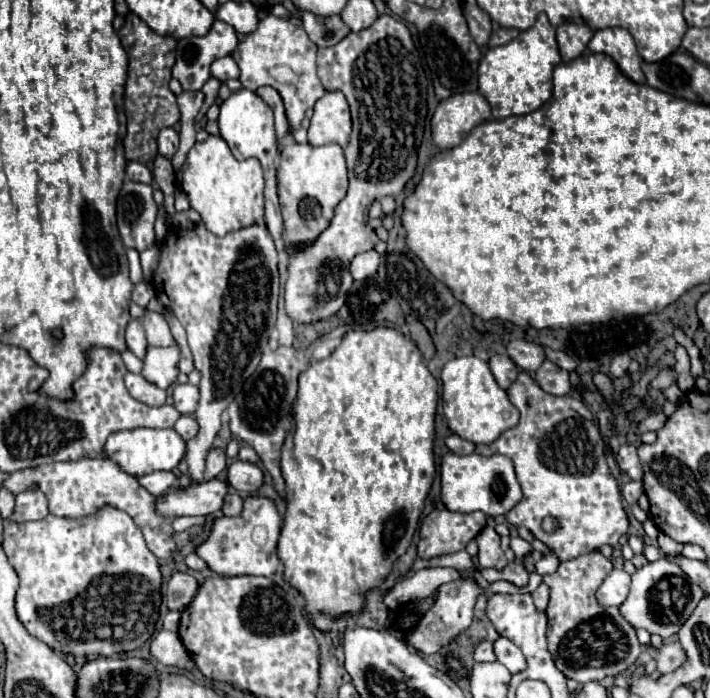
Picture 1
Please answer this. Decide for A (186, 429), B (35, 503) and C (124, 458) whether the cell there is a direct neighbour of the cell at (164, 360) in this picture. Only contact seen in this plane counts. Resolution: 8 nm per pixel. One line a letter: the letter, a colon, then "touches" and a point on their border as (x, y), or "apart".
A: apart
B: apart
C: apart

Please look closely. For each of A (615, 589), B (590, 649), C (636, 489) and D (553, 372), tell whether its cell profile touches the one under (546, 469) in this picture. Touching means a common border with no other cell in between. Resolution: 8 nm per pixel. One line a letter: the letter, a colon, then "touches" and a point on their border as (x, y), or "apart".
A: apart
B: touches (580, 554)
C: touches (621, 497)
D: touches (546, 391)

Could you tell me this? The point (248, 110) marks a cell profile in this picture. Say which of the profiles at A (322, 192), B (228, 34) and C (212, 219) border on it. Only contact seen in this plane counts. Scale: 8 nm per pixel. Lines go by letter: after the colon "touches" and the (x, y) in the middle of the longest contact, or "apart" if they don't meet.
A: touches (278, 199)
B: apart
C: touches (261, 167)

